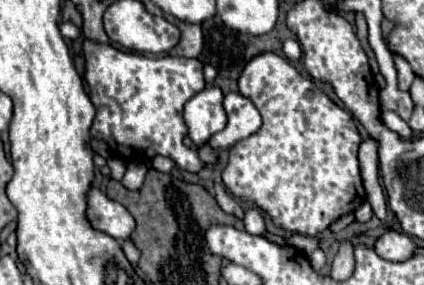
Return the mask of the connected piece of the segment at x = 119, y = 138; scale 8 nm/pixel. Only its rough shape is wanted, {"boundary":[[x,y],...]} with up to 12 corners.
{"boundary":[[83,43],[91,135],[113,155],[165,155],[183,145],[183,105],[205,89],[197,59],[151,59]]}

